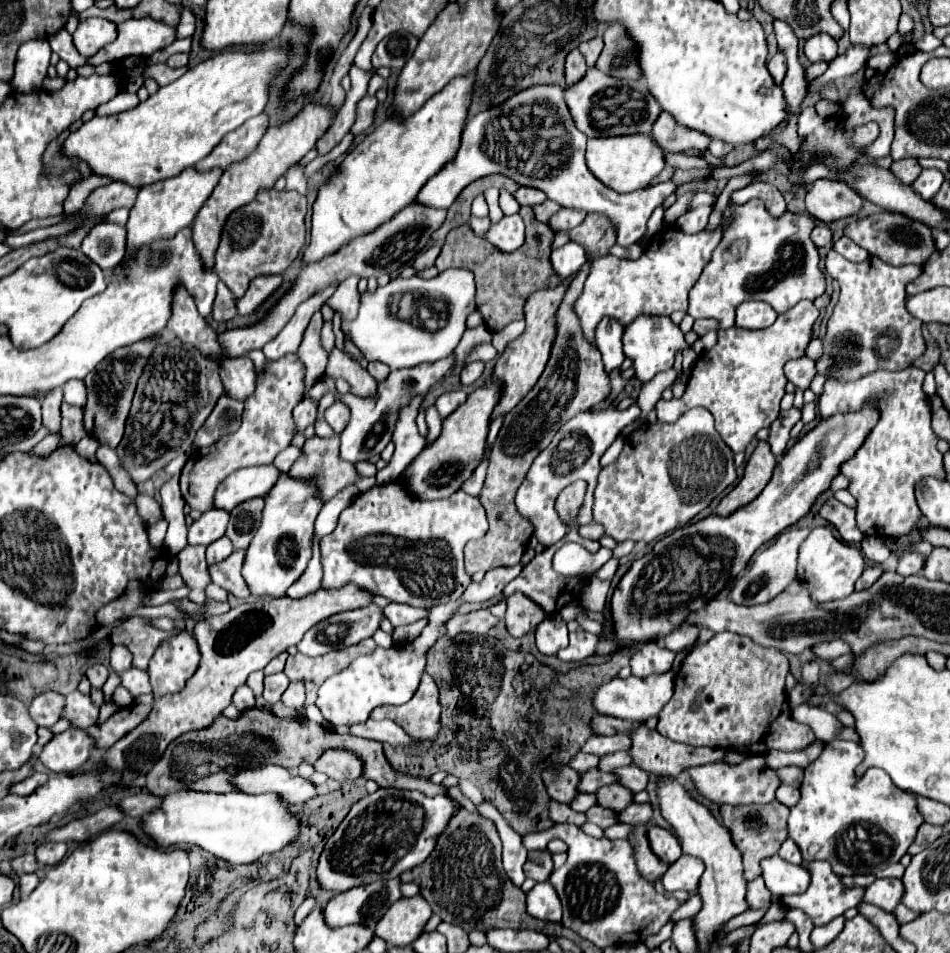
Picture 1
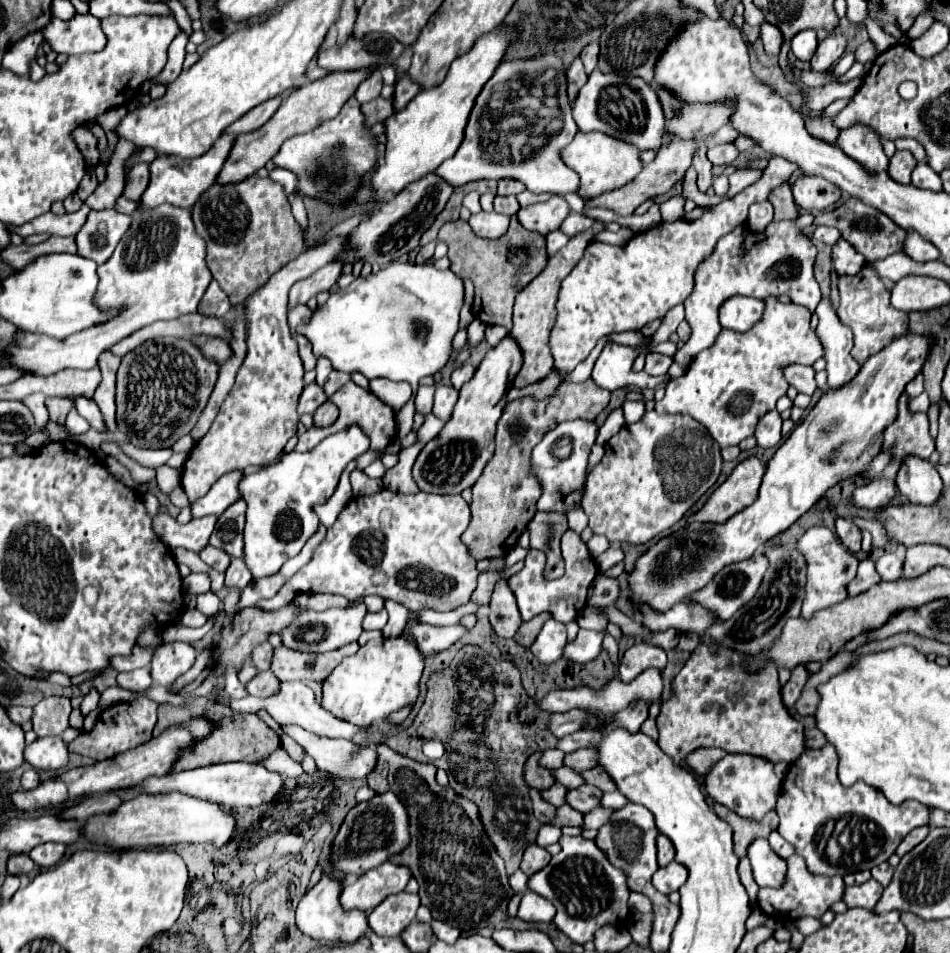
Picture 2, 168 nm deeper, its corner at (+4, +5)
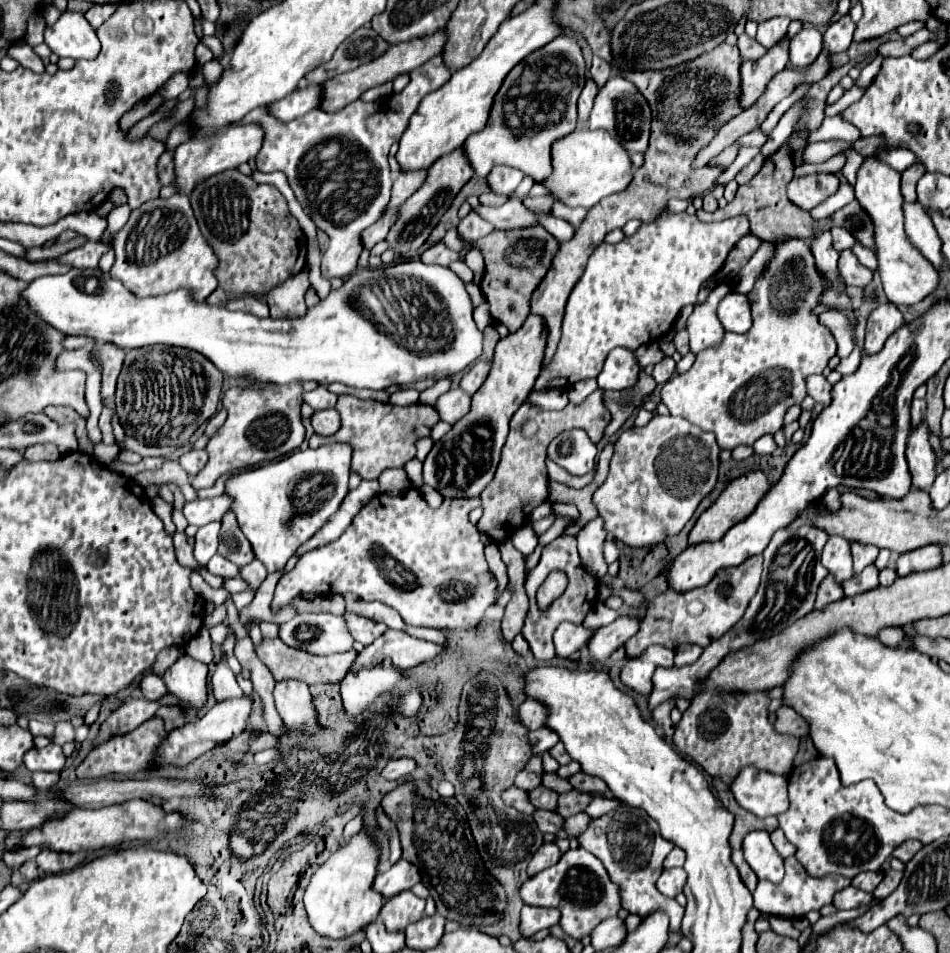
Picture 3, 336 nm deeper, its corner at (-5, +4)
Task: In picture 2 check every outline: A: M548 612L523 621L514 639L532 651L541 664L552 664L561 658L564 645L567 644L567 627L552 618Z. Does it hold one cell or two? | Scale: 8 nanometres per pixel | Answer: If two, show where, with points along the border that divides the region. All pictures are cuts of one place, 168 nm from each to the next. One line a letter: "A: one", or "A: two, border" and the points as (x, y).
A: two, border (551, 618), (540, 627), (529, 647)

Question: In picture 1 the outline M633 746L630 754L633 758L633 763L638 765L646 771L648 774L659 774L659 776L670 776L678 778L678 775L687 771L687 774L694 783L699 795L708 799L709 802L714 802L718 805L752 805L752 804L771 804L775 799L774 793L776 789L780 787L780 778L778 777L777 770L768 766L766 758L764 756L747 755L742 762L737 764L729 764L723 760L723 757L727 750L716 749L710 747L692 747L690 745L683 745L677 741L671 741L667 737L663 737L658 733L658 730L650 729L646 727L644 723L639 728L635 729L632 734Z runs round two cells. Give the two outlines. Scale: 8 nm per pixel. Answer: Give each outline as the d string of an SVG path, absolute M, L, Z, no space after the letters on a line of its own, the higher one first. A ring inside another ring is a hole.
M645 723L635 729L632 738L633 746L630 754L633 758L633 763L644 769L648 774L654 773L659 774L659 776L678 778L678 775L687 769L723 760L727 752L727 750L724 749L692 747L690 745L683 745L683 743L678 743L677 741L671 741L667 737L660 735L658 730L646 727Z
M747 755L737 764L729 764L724 760L715 761L686 771L699 795L718 805L771 804L775 799L774 793L781 784L777 770L768 766L764 756Z

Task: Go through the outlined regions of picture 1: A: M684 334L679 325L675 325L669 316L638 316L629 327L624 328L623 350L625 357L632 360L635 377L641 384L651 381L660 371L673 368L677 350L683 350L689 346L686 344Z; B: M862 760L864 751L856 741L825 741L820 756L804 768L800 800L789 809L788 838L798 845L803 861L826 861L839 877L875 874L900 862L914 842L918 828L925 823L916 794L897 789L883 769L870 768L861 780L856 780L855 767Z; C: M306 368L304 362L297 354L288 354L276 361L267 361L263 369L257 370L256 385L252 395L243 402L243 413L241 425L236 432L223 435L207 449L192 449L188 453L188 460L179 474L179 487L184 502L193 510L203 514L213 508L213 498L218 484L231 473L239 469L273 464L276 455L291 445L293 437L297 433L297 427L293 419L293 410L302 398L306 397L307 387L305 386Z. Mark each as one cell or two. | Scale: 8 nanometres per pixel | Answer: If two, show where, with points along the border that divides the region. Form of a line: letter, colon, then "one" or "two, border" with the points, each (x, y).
A: one
B: one
C: one

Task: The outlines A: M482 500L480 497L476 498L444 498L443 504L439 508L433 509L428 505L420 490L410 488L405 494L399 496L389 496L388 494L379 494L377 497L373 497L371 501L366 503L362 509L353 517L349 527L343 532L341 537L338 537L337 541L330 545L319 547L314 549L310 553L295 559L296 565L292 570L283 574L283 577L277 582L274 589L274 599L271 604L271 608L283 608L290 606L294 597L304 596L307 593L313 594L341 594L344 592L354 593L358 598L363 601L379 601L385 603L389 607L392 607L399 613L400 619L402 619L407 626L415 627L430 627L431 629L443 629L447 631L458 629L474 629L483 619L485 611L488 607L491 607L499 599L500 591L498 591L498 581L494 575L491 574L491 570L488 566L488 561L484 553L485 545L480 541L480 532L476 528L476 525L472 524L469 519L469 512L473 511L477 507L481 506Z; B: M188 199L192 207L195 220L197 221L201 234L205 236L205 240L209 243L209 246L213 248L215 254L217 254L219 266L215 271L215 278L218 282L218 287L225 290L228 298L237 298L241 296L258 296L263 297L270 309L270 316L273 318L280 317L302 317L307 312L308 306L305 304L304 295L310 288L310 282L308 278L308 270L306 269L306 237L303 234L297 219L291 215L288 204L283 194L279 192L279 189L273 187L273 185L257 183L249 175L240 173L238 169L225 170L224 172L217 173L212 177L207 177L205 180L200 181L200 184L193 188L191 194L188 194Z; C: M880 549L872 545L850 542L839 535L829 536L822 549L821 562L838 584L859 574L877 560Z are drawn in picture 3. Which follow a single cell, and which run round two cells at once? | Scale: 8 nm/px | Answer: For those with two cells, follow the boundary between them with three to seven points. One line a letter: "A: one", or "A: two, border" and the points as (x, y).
A: one
B: two, border (305, 268), (302, 268), (273, 287), (264, 297)
C: two, border (850, 542), (849, 549), (852, 571), (854, 573)

